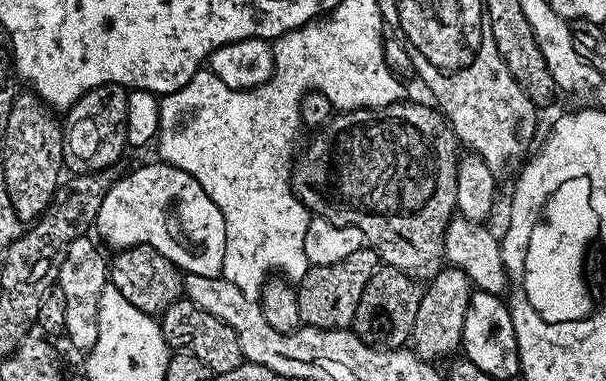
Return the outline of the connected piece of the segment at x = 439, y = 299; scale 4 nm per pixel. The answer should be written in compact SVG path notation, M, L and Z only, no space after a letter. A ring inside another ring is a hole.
M444 267L436 277L426 282L421 303L417 309L417 319L413 319L413 331L409 345L422 361L438 362L438 357L460 348L465 327L465 311L473 292L471 280L463 269Z

